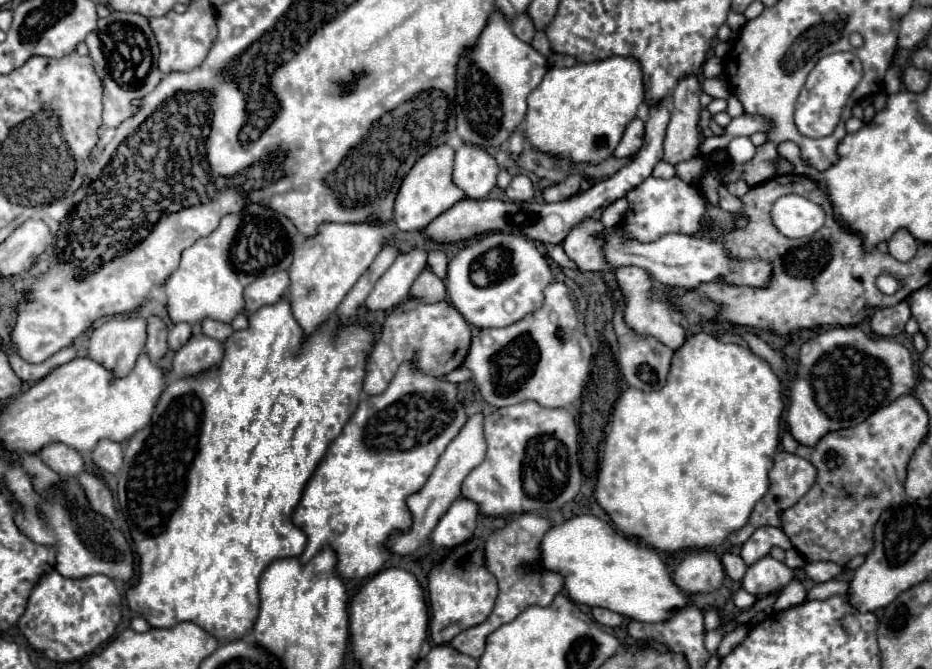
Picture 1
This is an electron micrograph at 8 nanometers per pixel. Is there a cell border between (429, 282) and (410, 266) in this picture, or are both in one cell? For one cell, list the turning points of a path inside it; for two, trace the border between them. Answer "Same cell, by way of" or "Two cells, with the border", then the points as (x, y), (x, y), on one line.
Two cells, with the border (409, 297), (411, 287), (413, 286), (415, 279), (417, 279), (417, 277), (422, 273), (422, 270), (426, 268), (426, 266), (428, 266)

